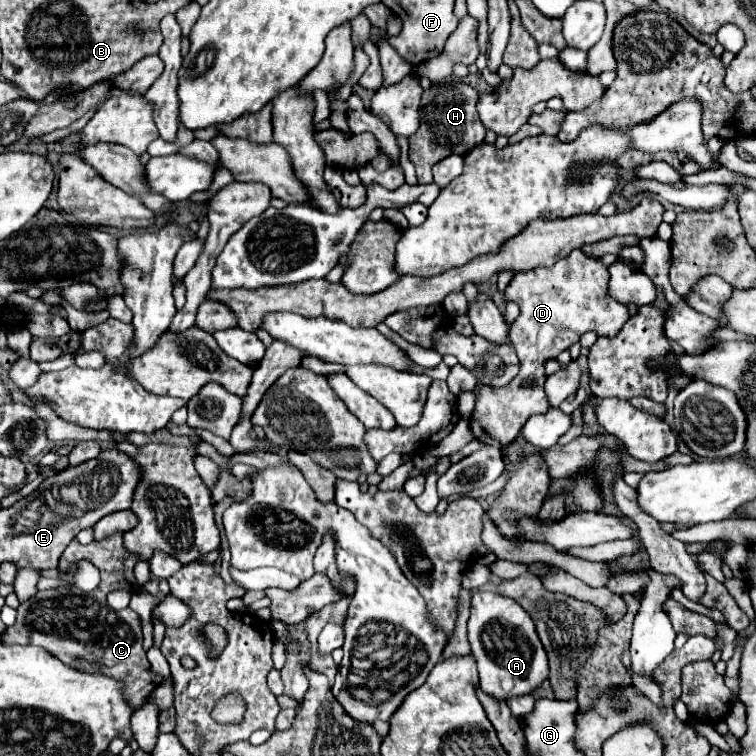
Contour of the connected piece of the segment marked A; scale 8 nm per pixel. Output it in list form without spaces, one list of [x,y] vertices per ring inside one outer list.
[[[474,591],[472,613],[468,621],[468,639],[478,663],[480,687],[486,695],[506,701],[516,695],[534,691],[548,679],[546,651],[534,631],[528,613],[516,601],[490,591]]]

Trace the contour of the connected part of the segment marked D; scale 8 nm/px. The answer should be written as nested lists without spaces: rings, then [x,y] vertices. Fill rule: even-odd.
[[[574,249],[568,257],[556,261],[550,267],[540,265],[534,271],[524,271],[514,275],[512,283],[504,291],[504,301],[514,301],[520,307],[520,315],[516,317],[514,323],[510,323],[510,333],[508,333],[516,349],[516,355],[520,357],[520,373],[504,387],[480,385],[476,389],[476,407],[470,417],[470,427],[478,441],[496,447],[510,445],[514,437],[520,433],[520,429],[524,427],[528,417],[550,409],[544,391],[544,383],[546,383],[544,363],[556,359],[564,349],[574,345],[580,339],[580,335],[584,335],[586,331],[596,331],[600,337],[612,337],[622,329],[622,325],[630,319],[630,313],[626,305],[618,303],[608,295],[608,281],[610,281],[610,273],[608,267],[602,263],[602,259],[588,257],[582,253],[582,249]]]

